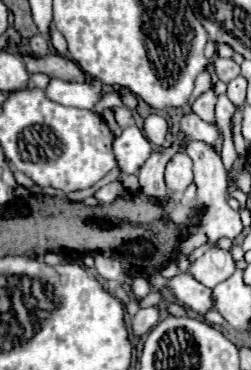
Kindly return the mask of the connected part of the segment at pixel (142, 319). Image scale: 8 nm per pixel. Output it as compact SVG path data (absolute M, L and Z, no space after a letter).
M150 306L150 308L140 308L140 312L132 318L132 328L134 334L142 336L146 332L150 332L150 328L160 320L160 308L158 306Z

